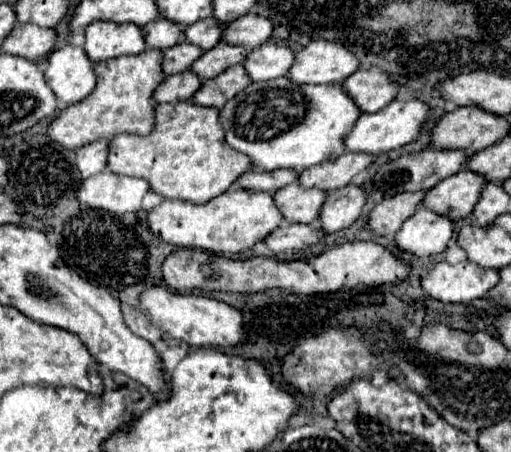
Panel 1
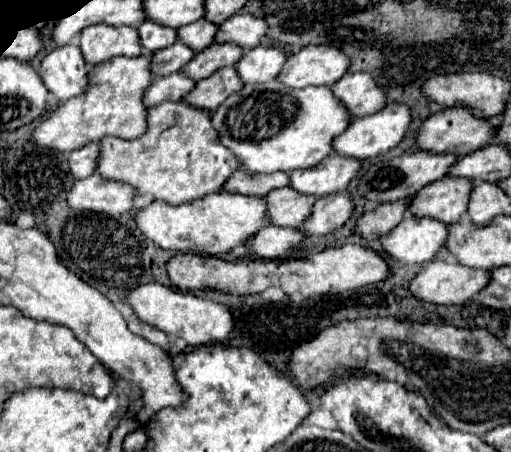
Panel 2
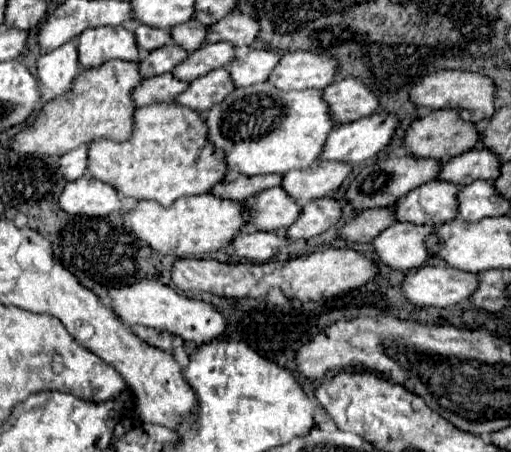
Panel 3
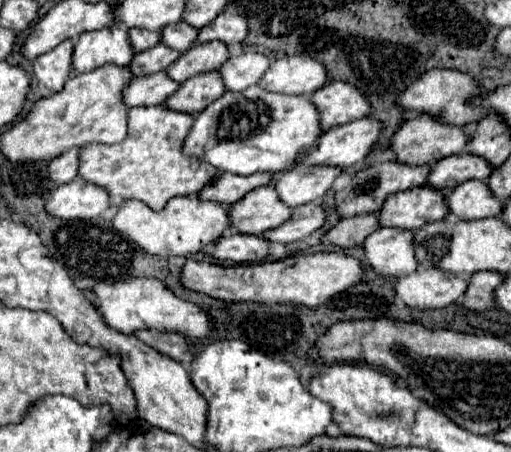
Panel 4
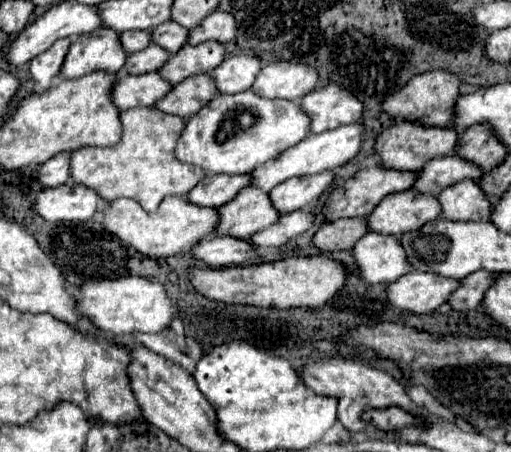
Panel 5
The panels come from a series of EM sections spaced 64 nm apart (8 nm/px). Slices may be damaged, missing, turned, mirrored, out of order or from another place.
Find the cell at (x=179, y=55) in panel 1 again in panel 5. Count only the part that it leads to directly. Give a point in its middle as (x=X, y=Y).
(x=147, y=61)

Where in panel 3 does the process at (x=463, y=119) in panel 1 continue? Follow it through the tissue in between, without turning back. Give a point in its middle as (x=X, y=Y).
(x=441, y=135)

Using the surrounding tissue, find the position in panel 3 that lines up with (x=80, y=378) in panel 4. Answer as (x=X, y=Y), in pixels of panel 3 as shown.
(x=80, y=378)

